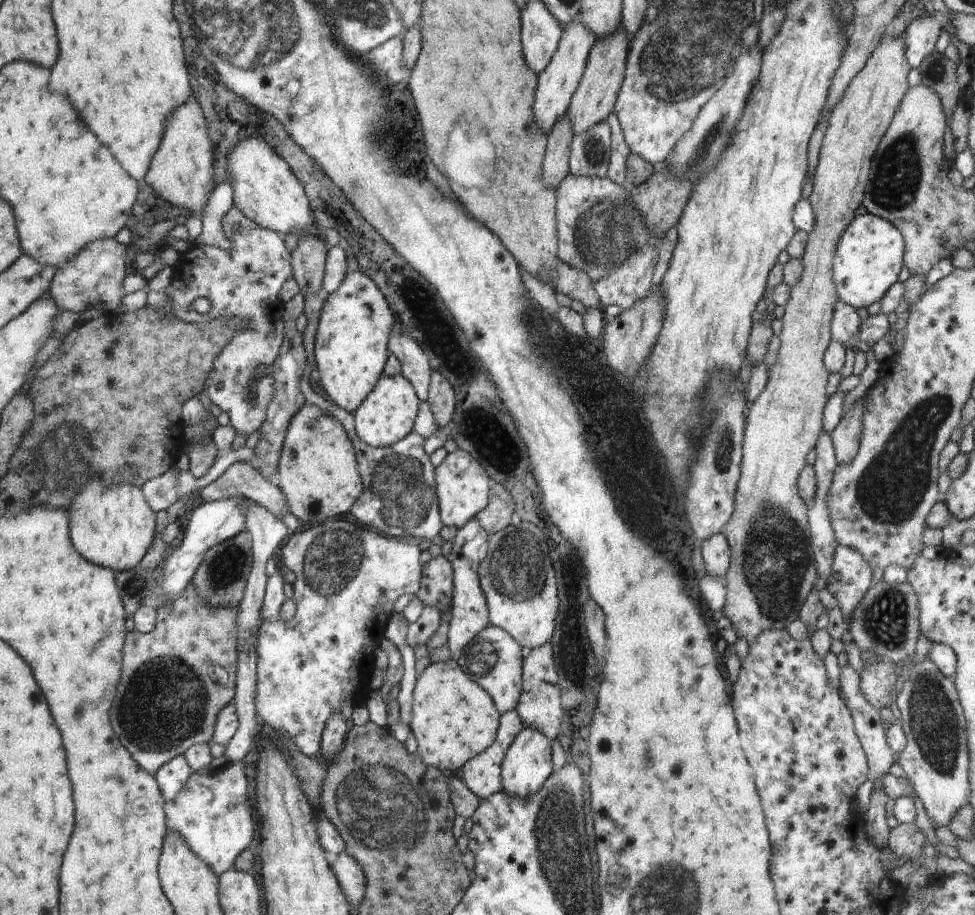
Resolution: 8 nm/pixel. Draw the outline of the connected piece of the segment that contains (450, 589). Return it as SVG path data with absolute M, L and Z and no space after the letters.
M438 555L422 567L422 584L416 596L424 606L436 606L442 614L443 610L450 609L450 604L454 604L454 566L447 557Z

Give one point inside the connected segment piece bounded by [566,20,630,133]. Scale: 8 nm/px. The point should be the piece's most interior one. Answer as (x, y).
(598, 91)

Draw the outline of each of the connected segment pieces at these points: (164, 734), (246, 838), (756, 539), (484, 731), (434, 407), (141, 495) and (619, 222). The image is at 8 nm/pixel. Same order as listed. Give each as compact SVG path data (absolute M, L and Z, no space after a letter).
M188 584L171 609L158 608L154 632L132 631L125 646L124 682L111 710L116 734L124 746L147 771L157 775L164 765L184 753L192 745L212 744L220 712L232 704L238 676L238 616L236 609L208 607L195 587Z
M242 761L228 762L215 772L192 773L179 797L167 804L169 830L182 833L187 845L217 875L234 868L236 858L252 842L256 832L252 812Z
M888 33L884 34L880 44L831 110L823 136L814 171L814 186L811 196L807 198L815 219L812 230L808 233L804 254L800 258L803 273L798 284L791 288L788 302L783 306L783 328L779 334L781 344L776 362L769 369L768 382L749 406L748 438L743 438L744 482L740 482L740 494L735 496L740 498L740 506L736 506L736 518L732 518L732 526L723 530L731 550L730 564L725 574L727 599L723 614L734 625L737 636L746 638L749 644L758 640L763 630L786 628L791 620L798 617L806 597L811 594L812 582L816 580L814 553L810 546L810 531L806 520L808 508L800 496L799 488L796 488L796 478L799 478L805 467L806 454L816 446L821 435L822 410L828 402L828 370L822 364L822 356L825 356L827 346L830 345L830 320L835 316L839 297L836 296L834 281L834 258L838 252L839 241L855 220L858 206L863 204L870 163L880 139L910 88L907 80L910 68L906 60L906 43L901 36L893 39Z
M454 659L431 663L418 675L413 690L410 730L417 740L417 753L428 765L440 770L463 768L474 756L485 751L494 742L498 730L498 709L494 699L479 684L476 684Z
M432 371L431 394L426 400L439 427L450 425L457 406L455 391L442 372Z
M103 478L87 482L79 492L79 496L71 506L71 531L76 548L88 559L96 564L107 566L117 571L129 571L136 568L148 551L155 544L157 535L157 512L150 506L147 495L141 486L130 481L120 485L109 485Z
M568 174L566 180L560 184L556 194L560 194L560 256L559 261L568 263L584 271L591 278L595 290L599 295L599 306L620 306L622 310L643 301L651 294L655 283L655 266L659 260L660 240L645 223L639 208L631 199L631 192L635 186L630 182L623 185L612 182L611 178L596 175Z

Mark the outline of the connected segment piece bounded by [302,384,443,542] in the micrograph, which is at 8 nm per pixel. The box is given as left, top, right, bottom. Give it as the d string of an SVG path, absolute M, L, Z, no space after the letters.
M302 384L302 390L304 390L305 404L315 404L323 408L324 411L327 411L329 415L338 419L342 426L346 428L351 441L355 443L355 449L357 450L359 459L359 473L363 477L364 492L351 508L349 518L381 535L409 539L414 542L432 540L440 532L440 529L443 527L443 522L439 515L439 506L435 491L435 466L430 462L429 456L424 451L425 440L422 436L413 428L402 440L395 442L393 445L387 447L368 446L356 434L355 418L352 413L345 411L334 403L332 404L332 402L328 402L324 396L316 394L308 384L306 384L306 388Z

